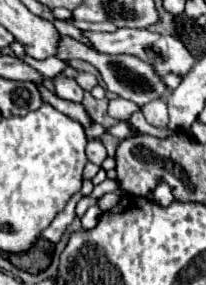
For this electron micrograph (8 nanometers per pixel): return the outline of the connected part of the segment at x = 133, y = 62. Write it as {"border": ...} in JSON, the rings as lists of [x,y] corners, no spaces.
{"border":[[[60,36],[60,50],[56,52],[56,58],[60,58],[60,60],[80,58],[80,60],[94,64],[98,68],[108,92],[114,92],[116,96],[126,98],[130,102],[136,102],[136,106],[140,106],[140,108],[156,98],[168,96],[168,88],[166,88],[162,76],[156,74],[156,70],[152,70],[152,66],[148,66],[148,62],[140,62],[140,58],[132,58],[132,54],[100,54],[98,50],[94,50],[70,36]]]}

